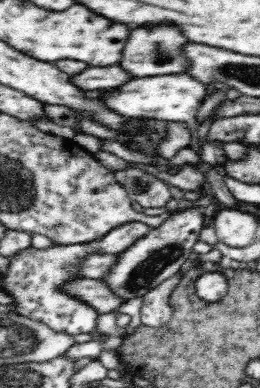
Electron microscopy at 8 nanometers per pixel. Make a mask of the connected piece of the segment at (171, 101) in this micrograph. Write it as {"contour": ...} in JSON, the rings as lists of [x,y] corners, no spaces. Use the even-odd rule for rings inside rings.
{"contour":[[[181,72],[171,75],[155,75],[127,80],[123,85],[104,91],[97,100],[105,108],[126,118],[147,118],[164,122],[186,121],[193,132],[198,127],[195,121],[197,108],[205,99],[206,85]]]}

